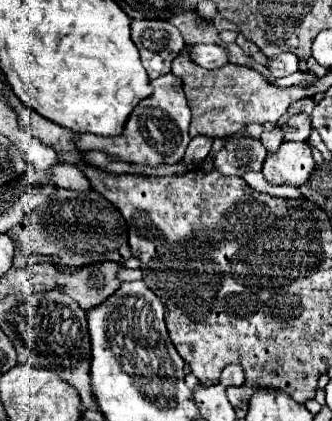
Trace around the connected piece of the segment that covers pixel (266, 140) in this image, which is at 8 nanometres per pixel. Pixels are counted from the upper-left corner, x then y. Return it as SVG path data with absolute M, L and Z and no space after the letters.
M270 131L270 133L262 133L262 139L260 139L260 141L262 141L264 147L268 149L268 153L272 155L272 153L278 151L278 147L282 145L284 135L282 135L282 131Z

